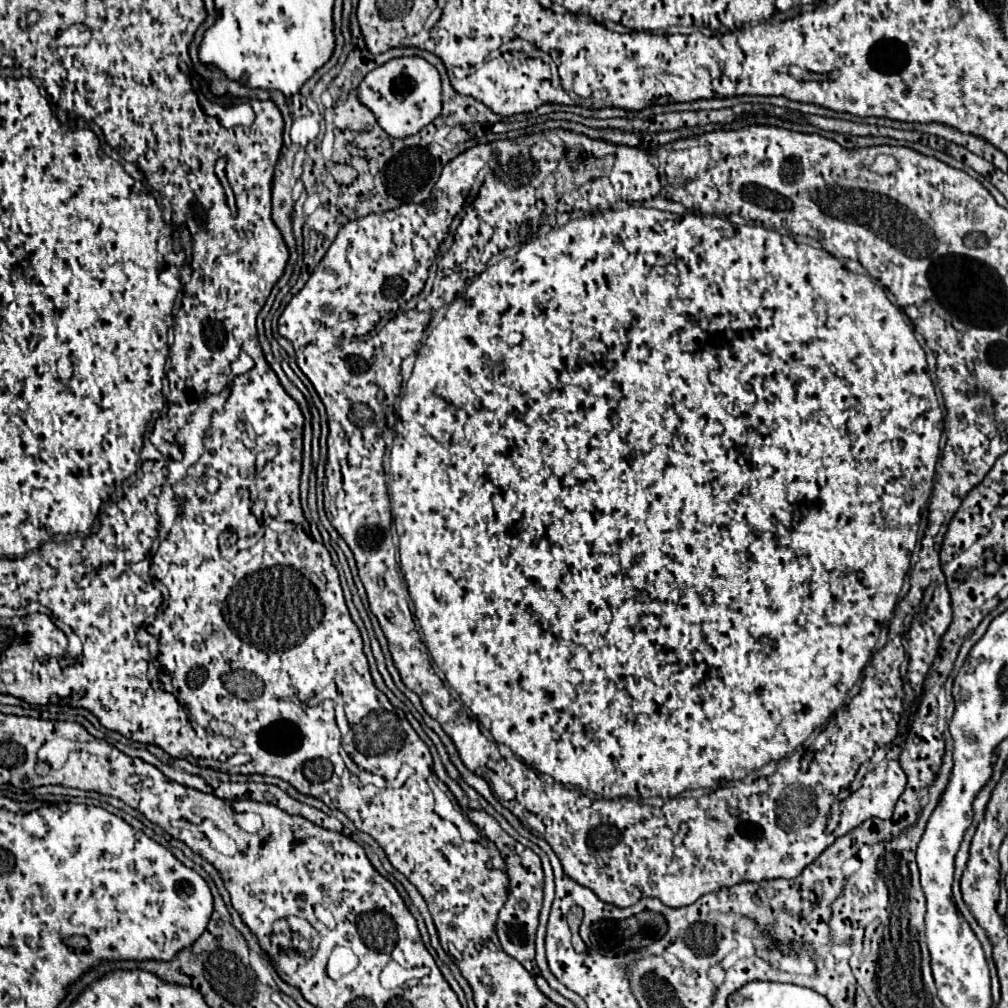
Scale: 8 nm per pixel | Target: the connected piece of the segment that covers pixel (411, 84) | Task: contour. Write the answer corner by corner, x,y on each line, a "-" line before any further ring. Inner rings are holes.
393,58
371,70
357,88
357,98
377,118
377,124
393,138
407,138
431,124
441,114
441,78
423,58

